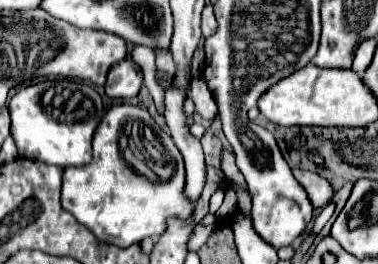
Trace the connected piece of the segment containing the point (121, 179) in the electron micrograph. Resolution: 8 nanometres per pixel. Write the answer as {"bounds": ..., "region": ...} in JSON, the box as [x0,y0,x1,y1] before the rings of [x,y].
{"bounds":[61,103,193,247],"region":[[[120,103],[109,107],[95,129],[93,135],[93,159],[85,167],[65,167],[63,169],[63,191],[61,205],[69,211],[81,225],[85,225],[95,237],[105,243],[127,247],[149,235],[161,235],[167,227],[167,217],[189,217],[193,213],[191,201],[183,197],[183,157],[171,135],[159,125],[152,127],[154,121],[146,109]]]}

